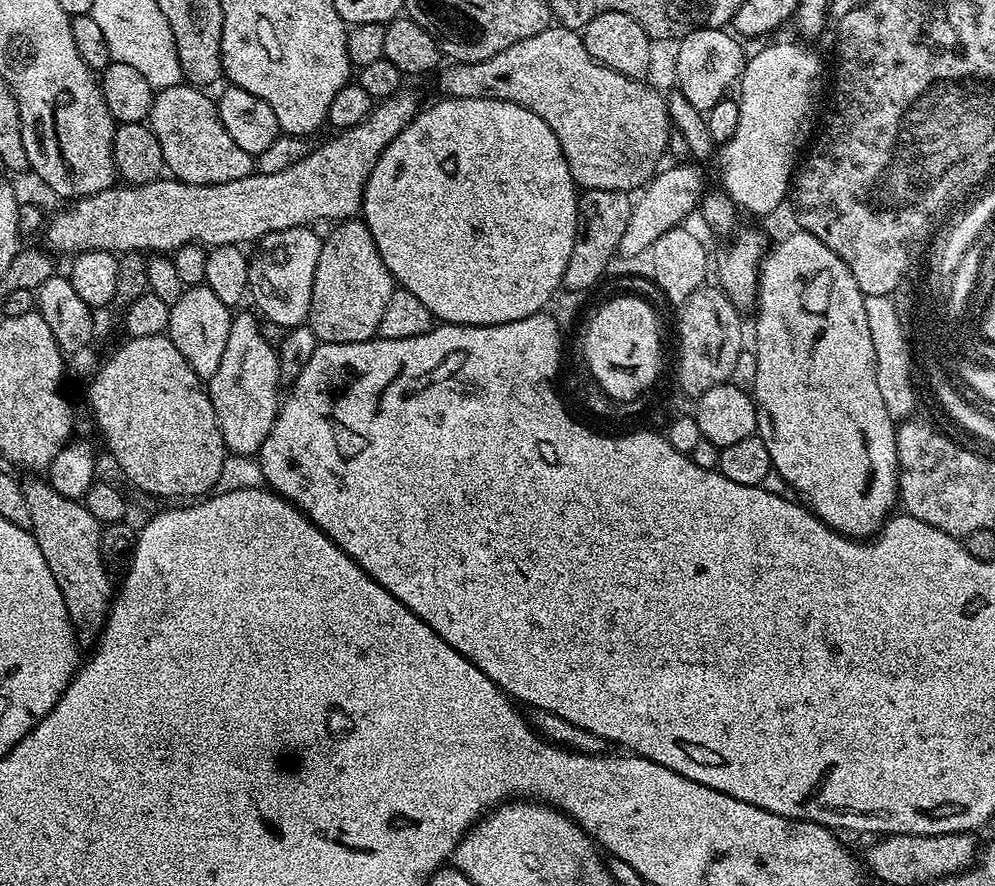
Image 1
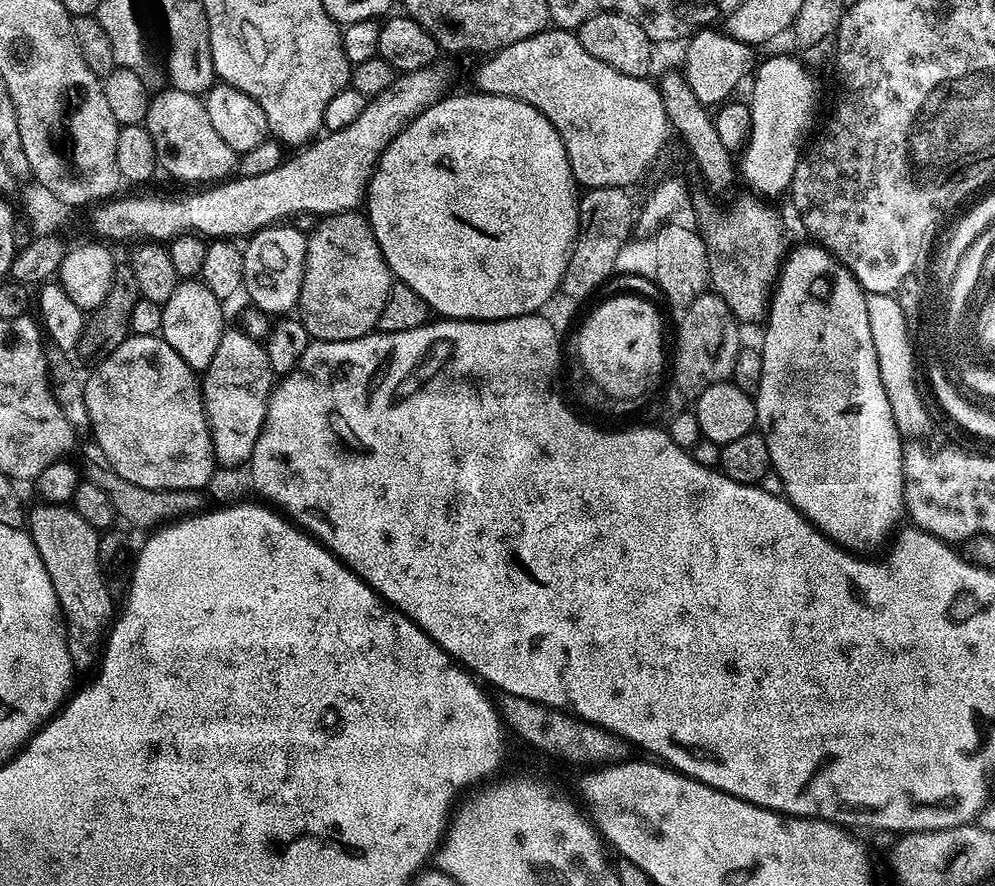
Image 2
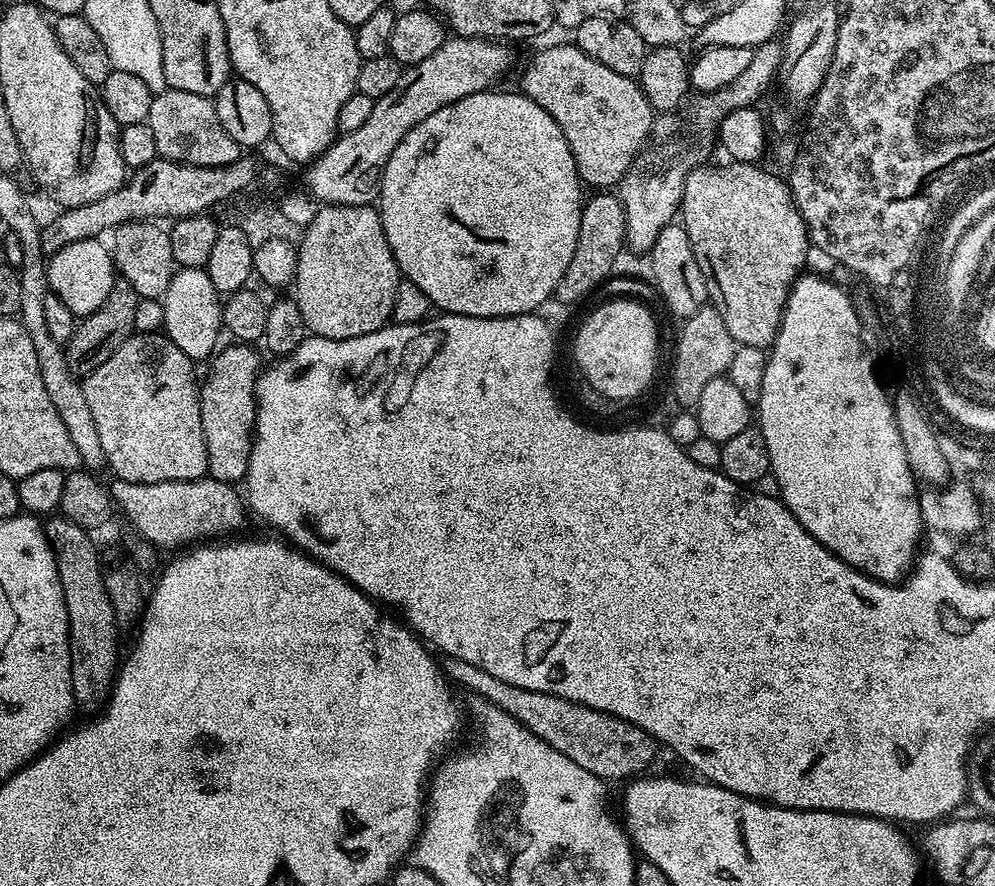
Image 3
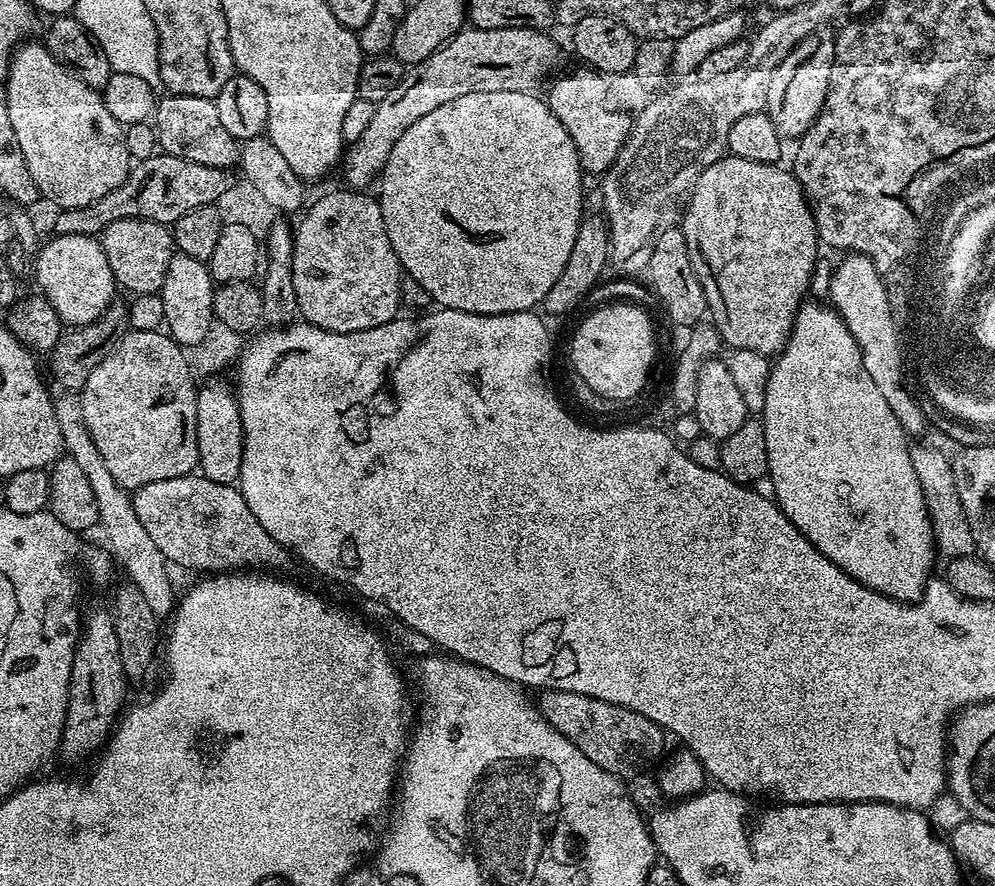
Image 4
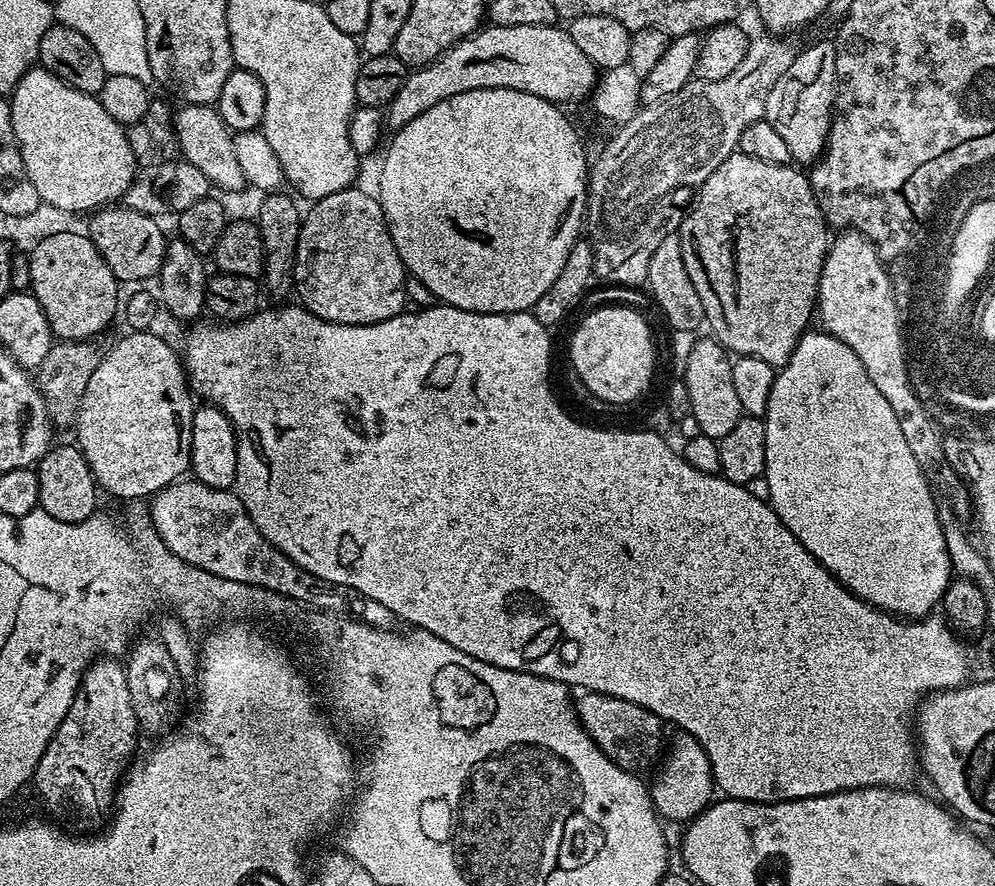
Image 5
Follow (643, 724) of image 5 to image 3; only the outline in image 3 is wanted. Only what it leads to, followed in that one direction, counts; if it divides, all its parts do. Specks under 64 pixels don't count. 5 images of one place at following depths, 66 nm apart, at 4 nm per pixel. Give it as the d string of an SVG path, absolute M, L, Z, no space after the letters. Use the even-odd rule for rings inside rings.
M444 656L440 665L441 671L453 683L460 683L482 696L480 698L485 703L506 710L536 737L542 738L559 753L565 754L572 762L576 762L578 766L590 771L602 781L627 781L639 777L649 769L647 767L658 751L656 741L648 732L617 716L581 704L573 704L569 699L558 698L556 695L511 686L510 683L494 678L476 664L462 662L452 656Z

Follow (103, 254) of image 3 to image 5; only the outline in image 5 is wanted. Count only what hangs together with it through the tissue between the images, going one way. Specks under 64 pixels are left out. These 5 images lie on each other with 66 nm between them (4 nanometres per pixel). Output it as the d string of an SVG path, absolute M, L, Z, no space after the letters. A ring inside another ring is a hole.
M54 234L54 238L46 238L42 242L38 242L30 250L30 255L28 256L28 261L30 262L30 278L32 279L31 293L33 296L38 298L38 302L42 306L42 310L46 314L46 318L50 322L52 327L52 335L57 341L61 340L89 340L91 336L101 335L105 330L104 327L111 322L112 319L117 319L118 316L118 301L121 299L120 292L118 289L118 281L116 280L114 274L111 273L110 266L106 264L102 254L99 250L95 248L92 241L89 240L87 235L79 236L78 234Z

